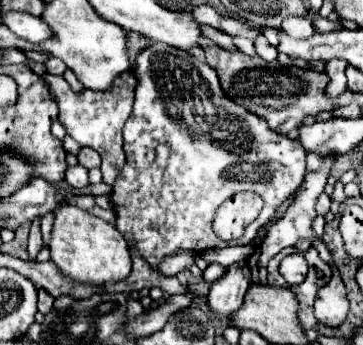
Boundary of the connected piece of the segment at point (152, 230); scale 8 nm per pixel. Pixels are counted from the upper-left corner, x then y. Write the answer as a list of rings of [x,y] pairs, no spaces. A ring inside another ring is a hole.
[[[152,42],[148,48],[144,48],[144,50],[142,50],[142,52],[136,56],[136,62],[134,62],[134,76],[138,78],[138,86],[136,86],[136,98],[134,98],[134,108],[132,108],[132,114],[130,114],[130,118],[128,118],[126,126],[124,126],[124,152],[126,152],[126,166],[122,168],[120,176],[116,178],[116,182],[114,182],[114,186],[112,186],[112,194],[110,194],[110,196],[112,196],[112,202],[114,202],[114,212],[116,212],[116,228],[122,228],[122,236],[126,238],[128,246],[130,246],[132,250],[136,250],[136,252],[138,252],[138,254],[140,254],[140,256],[142,256],[142,258],[144,258],[144,260],[146,260],[146,262],[148,262],[148,264],[150,264],[154,270],[158,270],[158,266],[160,266],[162,258],[166,258],[166,254],[178,254],[178,252],[204,252],[204,250],[208,250],[208,248],[226,248],[226,244],[228,244],[228,246],[242,246],[242,244],[250,244],[250,242],[256,238],[256,234],[258,234],[258,228],[260,228],[260,226],[266,222],[266,218],[264,218],[264,216],[268,216],[268,218],[270,218],[270,216],[274,214],[274,210],[276,210],[276,208],[278,208],[278,206],[280,206],[280,204],[282,204],[282,202],[284,202],[284,200],[286,200],[286,198],[288,198],[288,196],[290,196],[290,194],[292,194],[292,192],[294,192],[294,190],[296,190],[296,188],[302,184],[302,180],[304,180],[304,176],[306,176],[306,162],[304,162],[304,160],[306,160],[306,152],[304,152],[304,148],[298,144],[298,140],[292,140],[292,138],[288,138],[288,136],[282,136],[282,134],[276,134],[276,132],[272,132],[272,130],[266,126],[266,122],[262,122],[258,116],[250,114],[250,112],[248,112],[244,106],[238,106],[238,104],[234,104],[230,98],[226,98],[226,96],[222,94],[222,88],[220,88],[220,82],[218,82],[218,76],[216,76],[216,72],[214,72],[214,70],[212,70],[212,68],[210,68],[206,62],[200,62],[198,58],[194,58],[194,56],[186,54],[184,50],[178,50],[178,48],[166,46],[166,44],[160,44],[160,42]],[[168,98],[174,98],[174,114],[176,114],[176,116],[172,116],[172,114],[170,114],[170,110],[168,110],[168,106],[170,106],[170,102],[172,102],[172,100],[168,100]],[[242,190],[252,190],[252,192],[260,194],[260,196],[264,198],[264,202],[266,202],[266,212],[268,212],[268,210],[270,210],[270,212],[268,212],[268,214],[262,214],[262,218],[264,218],[264,220],[260,220],[260,218],[258,218],[258,222],[256,222],[254,226],[250,226],[250,228],[246,230],[246,236],[242,236],[240,240],[234,240],[234,242],[224,242],[224,240],[222,240],[222,238],[218,238],[218,236],[214,234],[214,230],[212,230],[214,212],[218,210],[218,206],[220,206],[220,204],[222,204],[226,198],[234,196],[236,192],[242,192]]]

